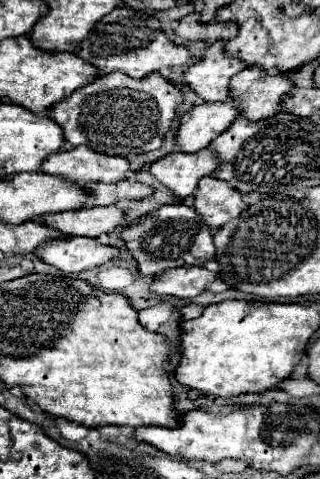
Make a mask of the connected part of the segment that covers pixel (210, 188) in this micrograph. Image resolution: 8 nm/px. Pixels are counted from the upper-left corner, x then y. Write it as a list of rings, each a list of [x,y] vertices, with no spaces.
[[[203,177],[199,181],[195,209],[209,227],[223,227],[227,221],[237,219],[243,211],[247,211],[247,207],[249,205],[243,201],[243,195],[237,193],[237,189],[233,189],[227,181],[217,177]]]

